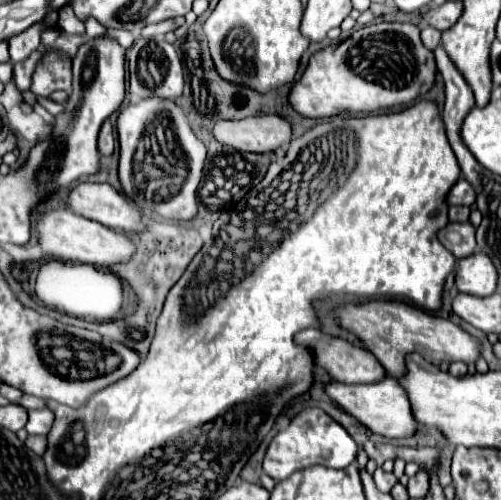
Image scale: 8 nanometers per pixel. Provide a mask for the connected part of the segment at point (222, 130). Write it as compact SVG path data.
M280 115L220 121L214 125L212 133L220 143L252 153L270 153L292 141L292 125Z

